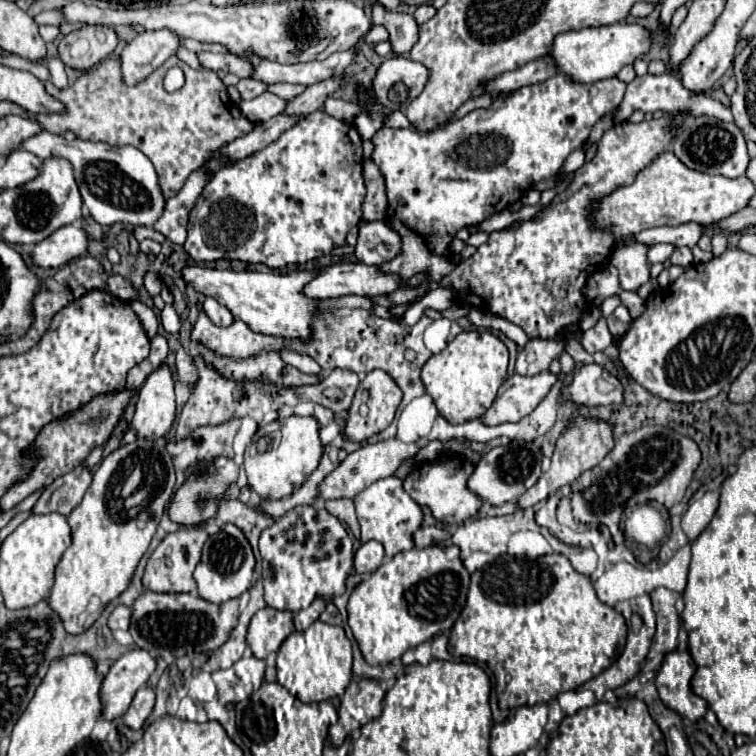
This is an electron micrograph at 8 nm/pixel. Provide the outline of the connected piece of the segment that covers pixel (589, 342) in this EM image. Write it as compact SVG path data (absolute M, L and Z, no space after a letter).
M601 317L589 331L583 331L583 335L581 335L581 345L583 345L589 353L603 351L603 349L609 347L611 343L613 343L613 335L611 335L609 329L607 329L605 317Z

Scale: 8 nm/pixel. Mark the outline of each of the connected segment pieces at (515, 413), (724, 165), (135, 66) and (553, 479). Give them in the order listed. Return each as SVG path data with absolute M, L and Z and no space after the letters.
M543 371L533 377L511 375L499 387L497 399L479 419L485 425L501 425L501 423L517 423L521 417L529 415L541 399L549 393L551 385L557 381L557 375Z
M689 117L683 127L675 135L673 153L691 169L711 173L711 175L725 175L725 177L741 177L745 175L749 155L745 147L745 139L735 123L725 123L717 117Z
M169 29L145 31L125 45L121 53L123 77L127 85L135 85L151 71L163 65L179 47L179 37Z
M577 417L573 421L573 425L569 425L565 429L565 433L559 437L559 441L555 445L555 453L551 457L549 471L543 473L541 479L519 497L519 501L517 501L519 509L527 509L527 507L537 505L539 501L545 501L559 487L573 483L581 473L593 469L613 449L613 433L611 431L613 431L613 427L603 423L603 421L589 421L589 419Z

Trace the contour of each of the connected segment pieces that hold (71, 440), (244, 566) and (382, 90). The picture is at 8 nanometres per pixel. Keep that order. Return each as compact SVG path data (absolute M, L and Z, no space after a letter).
M121 391L121 393L115 393L115 395L99 395L95 397L93 401L89 401L85 407L81 407L79 411L71 413L67 419L61 419L61 421L53 421L49 423L47 427L41 429L41 433L37 435L37 441L35 441L35 453L39 455L39 463L33 467L31 475L13 485L5 497L1 499L1 509L3 511L11 511L15 505L19 505L27 495L35 493L37 489L45 487L45 485L51 485L57 477L69 473L71 469L75 469L81 461L87 459L87 455L97 447L97 445L103 445L109 435L113 433L113 429L117 427L117 421L119 417L123 415L125 407L129 405L131 401L131 393L129 391Z
M225 525L219 533L211 535L203 547L203 557L193 573L197 581L199 595L205 601L211 601L215 605L221 605L229 599L239 597L253 585L253 569L255 569L255 557L251 551L251 545L247 537L241 533L239 527L235 525Z
M391 57L391 59L385 59L381 67L377 69L377 75L373 79L373 89L375 89L377 99L383 103L385 111L390 113L392 102L388 98L389 89L395 83L403 83L409 89L407 101L411 101L423 91L427 75L429 71L421 63L415 63L405 57Z

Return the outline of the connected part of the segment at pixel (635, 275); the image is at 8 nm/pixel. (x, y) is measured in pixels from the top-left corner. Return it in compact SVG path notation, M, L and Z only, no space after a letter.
M625 237L619 243L619 249L613 251L611 263L619 271L619 285L627 291L637 291L643 283L649 281L649 263L647 263L649 245L641 245L633 241L633 237Z

